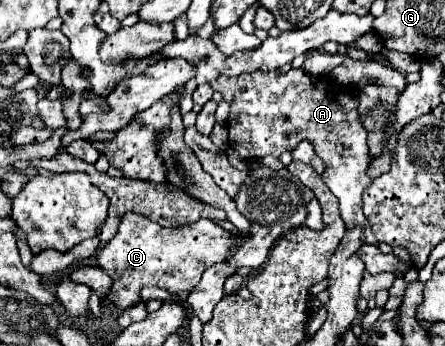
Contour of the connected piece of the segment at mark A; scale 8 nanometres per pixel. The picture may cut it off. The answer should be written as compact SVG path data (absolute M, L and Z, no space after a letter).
M291 69L285 75L279 71L261 71L261 73L241 75L241 77L217 77L209 85L213 85L213 91L219 91L223 95L223 101L227 101L231 107L227 117L229 143L243 159L251 161L251 157L263 159L267 155L281 157L283 151L294 150L301 141L307 139L315 147L315 153L325 163L325 173L321 175L321 179L331 189L331 193L339 199L339 209L345 225L355 225L355 223L365 225L365 233L363 233L365 243L377 245L377 239L373 237L369 229L369 221L365 219L363 207L361 207L361 195L365 187L371 183L371 179L367 177L367 169L369 169L367 131L361 123L361 113L357 111L359 101L357 101L355 87L337 83L331 79L331 75L313 77L303 69Z

